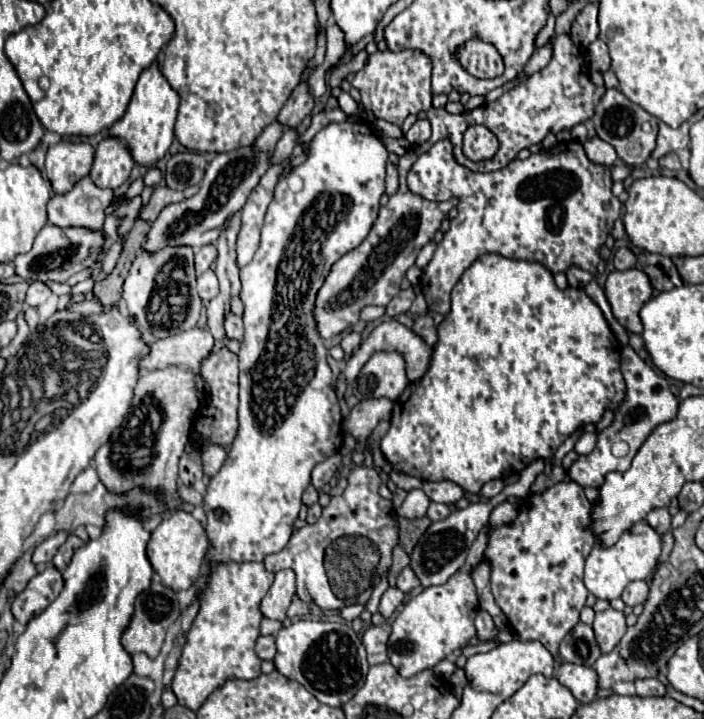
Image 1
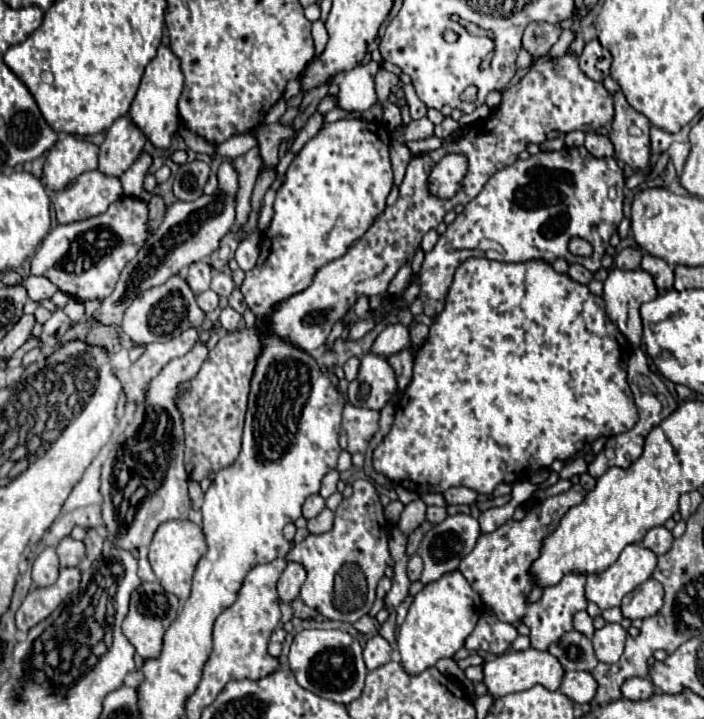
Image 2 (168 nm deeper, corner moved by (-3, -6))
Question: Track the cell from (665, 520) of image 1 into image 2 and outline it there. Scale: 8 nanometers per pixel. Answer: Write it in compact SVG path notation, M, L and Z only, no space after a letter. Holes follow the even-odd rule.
M656 526L656 528L652 528L652 530L644 536L642 546L648 548L648 550L652 550L656 556L660 556L660 554L666 554L666 552L670 550L672 540L674 540L674 538L672 538L672 532L670 532L670 530L666 530L664 526Z

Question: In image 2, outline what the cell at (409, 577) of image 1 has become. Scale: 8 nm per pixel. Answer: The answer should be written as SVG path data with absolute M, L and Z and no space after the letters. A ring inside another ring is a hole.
M414 554L410 560L408 560L408 578L414 582L414 580L420 580L420 574L422 574L422 558L418 554Z

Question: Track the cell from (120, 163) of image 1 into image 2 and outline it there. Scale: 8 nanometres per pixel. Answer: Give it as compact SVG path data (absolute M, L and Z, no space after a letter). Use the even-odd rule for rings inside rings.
M130 116L118 118L118 120L108 128L106 140L104 140L102 146L100 146L100 166L98 166L98 168L100 168L104 174L122 176L122 174L132 166L132 162L138 158L138 154L142 152L144 144L146 144L146 136L144 136L144 132L132 122L132 118L130 118Z

